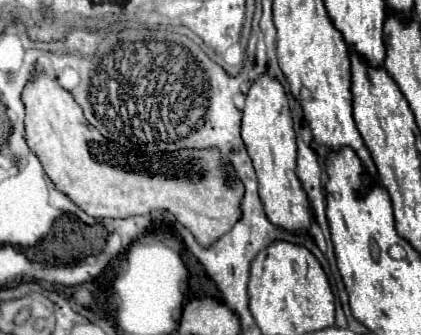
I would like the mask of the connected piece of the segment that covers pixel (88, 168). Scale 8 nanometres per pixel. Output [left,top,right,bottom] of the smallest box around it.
[22,75,244,247]

